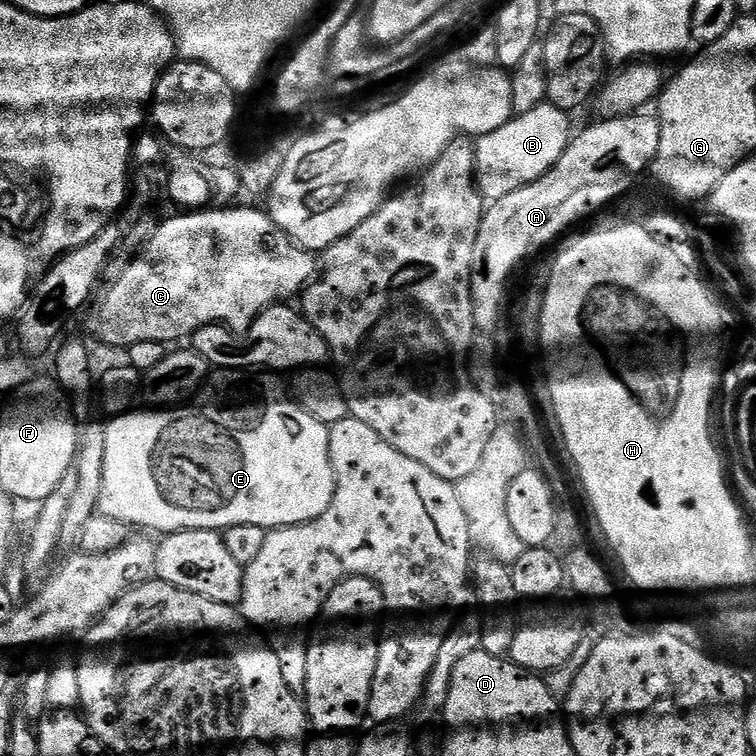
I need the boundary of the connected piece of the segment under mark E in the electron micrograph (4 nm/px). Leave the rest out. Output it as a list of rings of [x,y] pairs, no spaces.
[[[228,370],[216,375],[211,377],[210,383],[203,389],[204,396],[208,399],[205,404],[192,404],[189,408],[172,406],[167,410],[148,410],[152,412],[128,412],[125,416],[116,416],[109,422],[108,429],[104,432],[104,446],[102,445],[101,474],[103,480],[98,507],[99,515],[109,516],[118,522],[126,522],[129,526],[136,527],[137,524],[140,528],[153,528],[154,531],[160,532],[159,534],[167,534],[184,532],[188,528],[223,530],[230,526],[242,526],[243,524],[262,526],[265,530],[285,528],[291,524],[305,524],[316,520],[327,510],[336,489],[336,475],[332,469],[328,449],[329,425],[319,424],[309,412],[305,412],[300,407],[291,395],[288,397],[276,385],[275,375],[253,374],[248,370]]]

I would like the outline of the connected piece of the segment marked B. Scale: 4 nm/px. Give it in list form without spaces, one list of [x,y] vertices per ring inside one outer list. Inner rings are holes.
[[[545,102],[534,110],[513,115],[506,126],[498,126],[498,130],[479,137],[474,144],[476,185],[485,201],[506,198],[506,194],[514,194],[514,190],[545,176],[572,141],[574,127],[568,120],[569,113]]]

